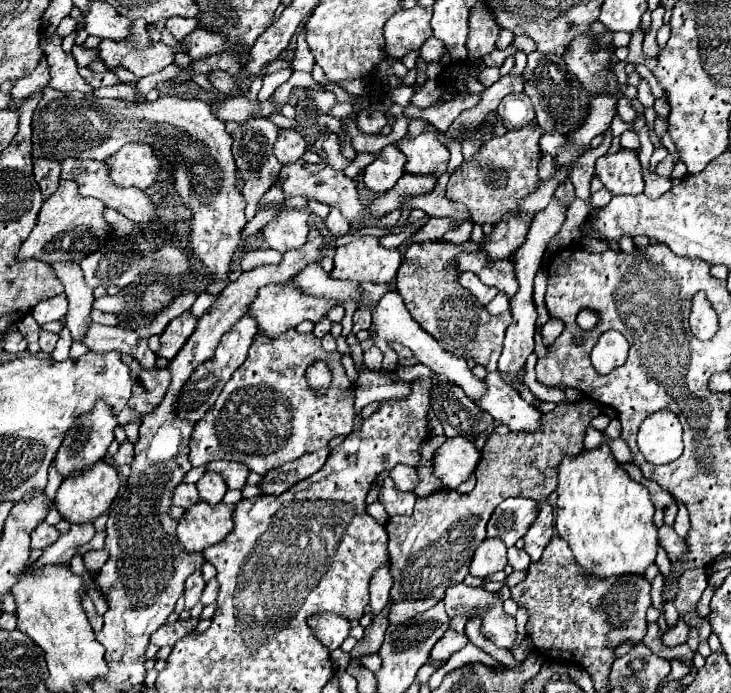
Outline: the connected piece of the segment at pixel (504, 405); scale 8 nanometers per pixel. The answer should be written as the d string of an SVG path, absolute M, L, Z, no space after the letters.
M497 372L487 374L489 390L477 402L477 406L489 412L497 422L509 426L511 430L533 432L541 428L543 412L531 404L527 404L517 390L513 390Z

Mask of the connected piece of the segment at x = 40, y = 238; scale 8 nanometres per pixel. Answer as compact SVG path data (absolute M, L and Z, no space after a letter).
M61 180L59 188L43 200L43 208L39 212L37 224L27 236L27 240L21 242L17 260L43 260L47 264L71 260L81 262L83 256L97 252L107 242L109 224L103 218L105 204L95 198L85 198L79 194L77 184L71 180Z

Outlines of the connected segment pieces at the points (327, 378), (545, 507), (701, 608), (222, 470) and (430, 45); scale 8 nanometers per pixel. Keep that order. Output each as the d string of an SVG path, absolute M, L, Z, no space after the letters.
M317 361L311 368L307 368L307 382L311 384L311 390L317 396L323 396L323 392L327 392L327 388L331 388L333 374L324 361Z
M539 500L539 516L535 520L535 524L531 524L529 532L523 536L525 542L525 552L531 556L531 562L541 558L543 548L547 546L547 542L553 536L553 508L547 500Z
M708 586L703 592L701 599L697 604L697 609L701 618L705 618L710 614L710 601L715 590L715 587Z
M207 462L205 464L207 470L211 472L217 472L223 476L227 488L237 488L241 490L245 486L245 480L247 480L247 474L249 474L249 468L245 464L239 464L239 462Z
M432 36L420 48L420 57L426 62L439 62L445 51L444 42Z

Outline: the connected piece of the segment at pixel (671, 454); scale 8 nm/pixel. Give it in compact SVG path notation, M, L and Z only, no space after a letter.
M659 410L645 418L637 436L639 450L651 464L667 464L681 456L681 424L669 410Z

